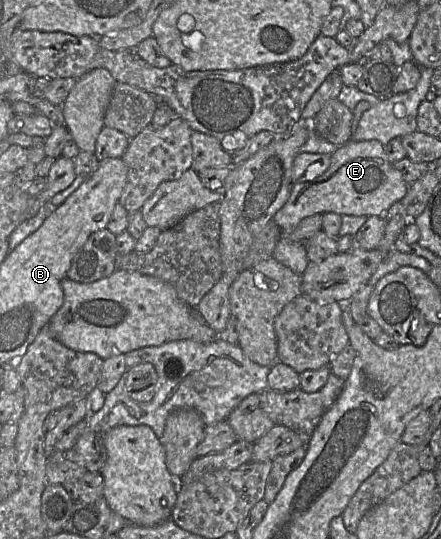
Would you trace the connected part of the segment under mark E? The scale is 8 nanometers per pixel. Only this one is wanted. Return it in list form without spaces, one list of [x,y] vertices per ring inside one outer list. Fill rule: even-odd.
[[[378,140],[348,141],[331,155],[330,167],[324,174],[309,182],[292,186],[288,201],[276,212],[273,222],[282,231],[273,257],[294,273],[302,275],[309,259],[305,245],[294,242],[289,235],[305,218],[328,212],[353,216],[384,216],[397,201],[405,197],[409,185],[390,163],[384,146]]]

